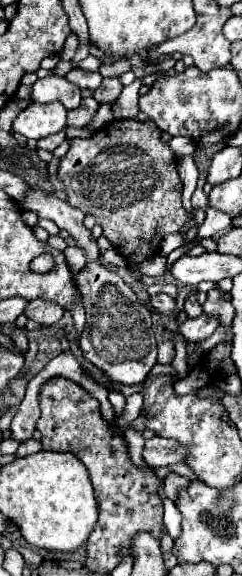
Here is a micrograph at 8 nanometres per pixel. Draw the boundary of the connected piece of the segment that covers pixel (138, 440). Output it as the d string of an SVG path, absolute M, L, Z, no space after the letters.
M129 425L129 427L127 427L127 431L125 431L125 439L127 439L127 443L129 443L129 449L133 449L131 463L133 463L133 465L137 465L139 469L147 469L147 465L145 465L145 463L143 463L143 459L141 459L143 443L145 443L143 435L141 435L141 433L137 433L137 431Z

